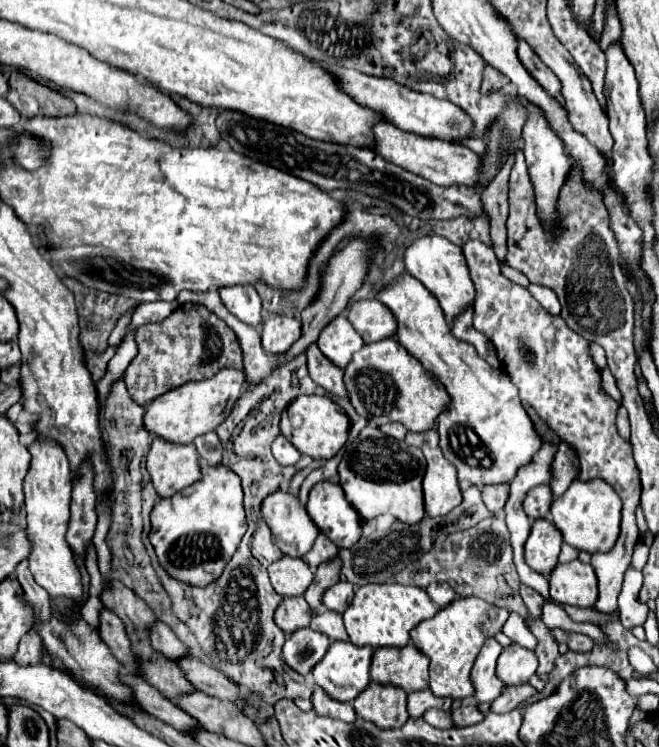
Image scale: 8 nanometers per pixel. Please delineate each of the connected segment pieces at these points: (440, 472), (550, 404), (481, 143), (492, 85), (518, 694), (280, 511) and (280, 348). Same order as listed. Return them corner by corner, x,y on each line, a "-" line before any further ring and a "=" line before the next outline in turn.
436,428
420,434
408,432
406,442
420,446
428,462
424,476
424,504
428,516
446,516
462,502
462,492
458,486
456,468
452,468
440,452
=
468,240
462,250
476,288
474,328
494,342
502,368
520,390
520,400
528,402
562,440
576,448
580,458
580,480
602,476
602,480
606,480
622,498
620,538
610,552
592,554
592,568
600,586
598,600
592,608
600,614
614,614
618,612
616,600
622,588
622,576
630,566
634,544
638,540
634,510
640,504
642,492
640,474
632,458
632,446
616,432
618,402
600,388
600,374
588,354
588,342
580,334
572,332
560,316
546,312
524,286
504,278
490,244
=
470,136
468,140
456,140
456,142
468,146
468,148
470,148
472,152
476,152
476,154
482,154
484,148
486,148
486,140
484,140
484,138
474,138
474,136
=
490,64
484,66
484,80
482,80
482,92
490,92
490,90
500,90
504,84
508,82
508,78
504,78
504,74
496,72
496,68
492,68
=
524,684
524,686
520,686
520,688
510,688
510,686
508,686
508,688
502,692
502,696
492,702
490,712
494,712
494,714
506,714
506,712
514,710
516,706
520,706
520,702
532,698
534,694
536,694
536,690
534,690
530,684
=
276,490
262,500
262,518
276,546
294,558
302,558
320,534
300,500
284,490
=
272,316
262,328
262,346
270,354
284,354
300,338
302,322
294,316

